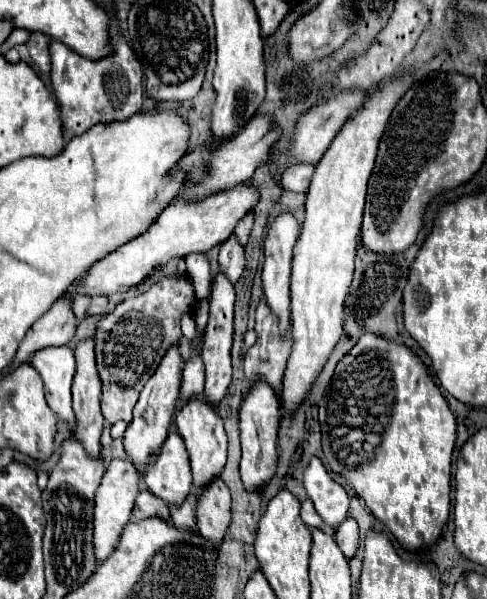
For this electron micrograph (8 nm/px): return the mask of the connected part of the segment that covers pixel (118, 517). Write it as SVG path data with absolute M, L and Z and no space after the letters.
M114 459L94 493L94 557L98 557L98 563L104 561L116 547L120 533L130 523L132 517L132 505L138 495L138 485L142 477L138 477L138 471L128 459Z

